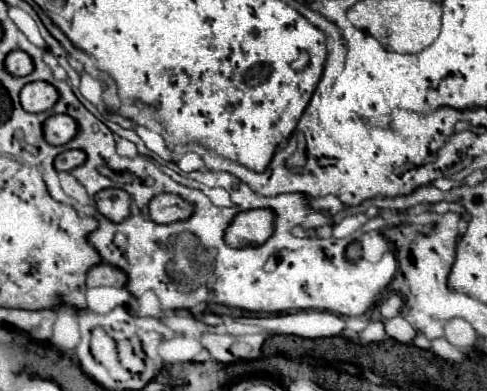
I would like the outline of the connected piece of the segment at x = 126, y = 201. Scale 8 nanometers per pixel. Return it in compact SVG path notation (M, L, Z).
M107 188L95 194L95 206L97 210L109 218L111 222L121 222L129 216L129 208L131 208L131 196L125 190L119 188Z

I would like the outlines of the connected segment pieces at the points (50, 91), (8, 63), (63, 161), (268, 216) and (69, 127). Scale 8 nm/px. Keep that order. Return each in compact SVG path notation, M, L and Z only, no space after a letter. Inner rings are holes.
M31 82L19 94L21 106L25 112L45 112L51 110L59 100L59 92L47 82Z
M13 50L5 58L5 70L13 76L27 76L33 72L33 62L23 50Z
M65 150L55 158L55 168L63 172L71 172L73 168L81 166L85 162L85 152L81 150Z
M267 208L239 212L225 230L225 242L231 248L259 246L273 232L273 212Z
M53 114L43 124L45 142L51 146L63 146L77 134L77 124L67 114Z

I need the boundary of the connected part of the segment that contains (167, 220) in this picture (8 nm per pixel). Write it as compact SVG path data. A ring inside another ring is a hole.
M159 194L149 202L149 218L157 224L171 224L193 214L193 206L175 194Z

